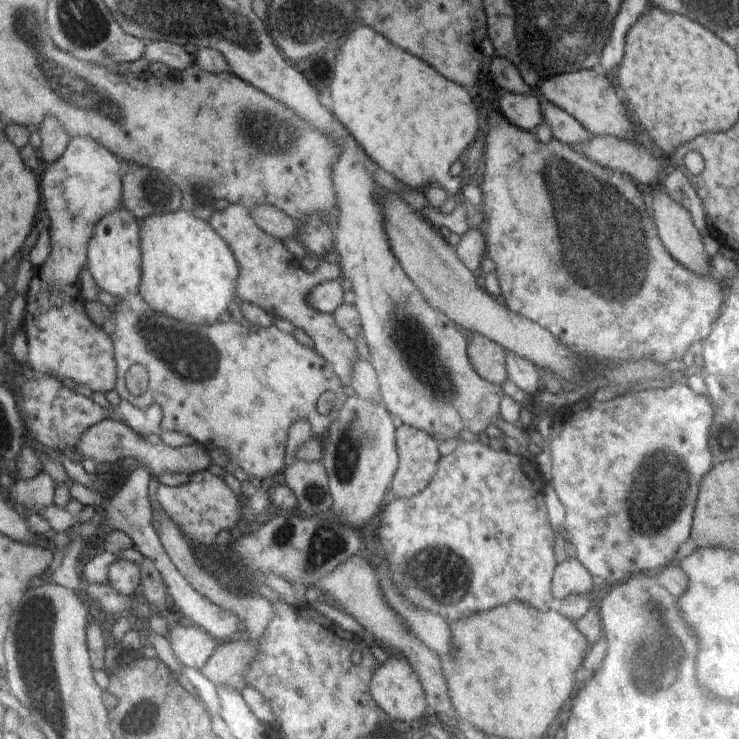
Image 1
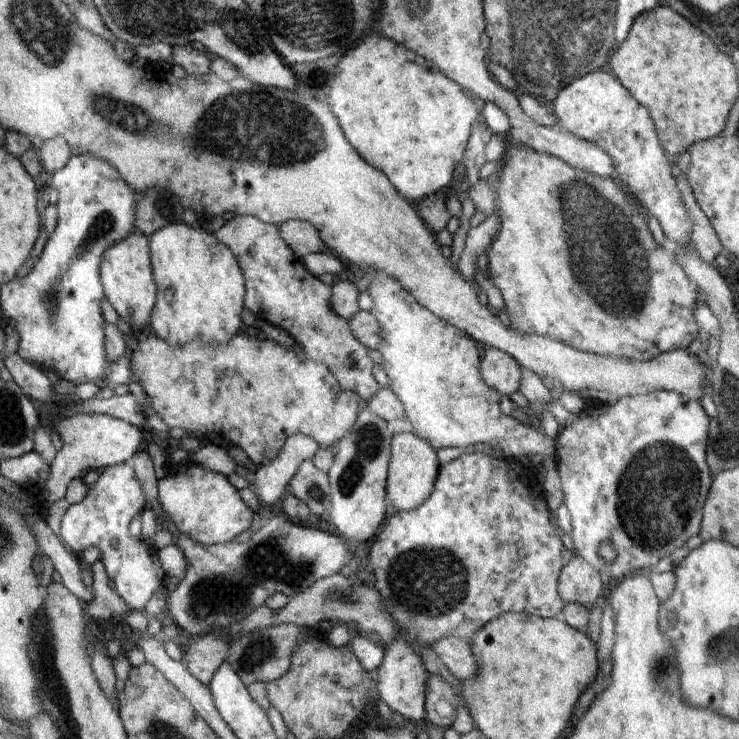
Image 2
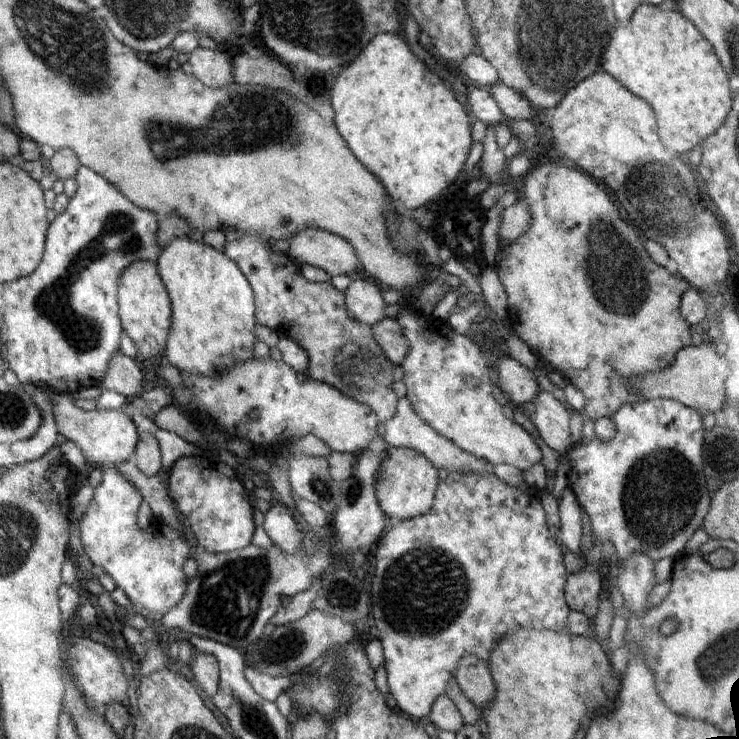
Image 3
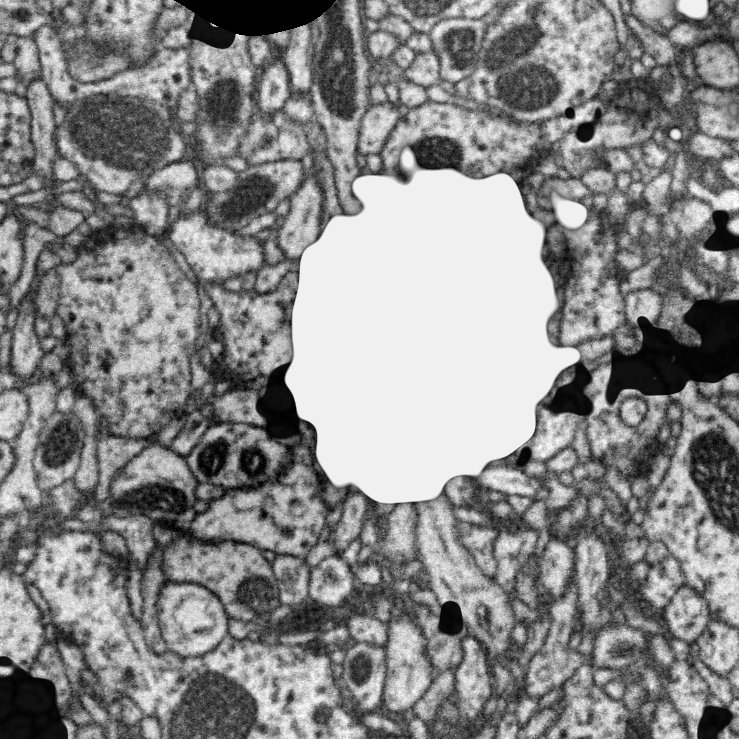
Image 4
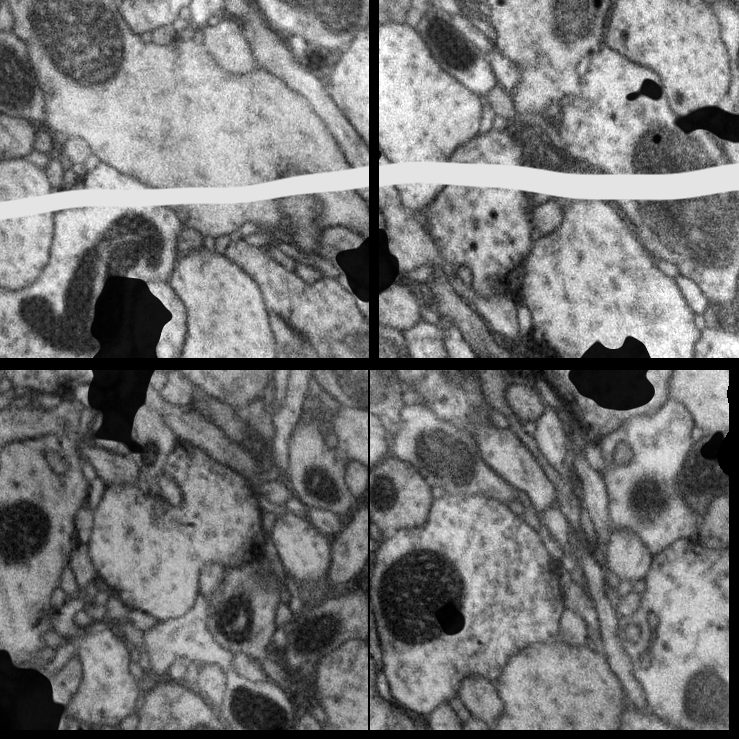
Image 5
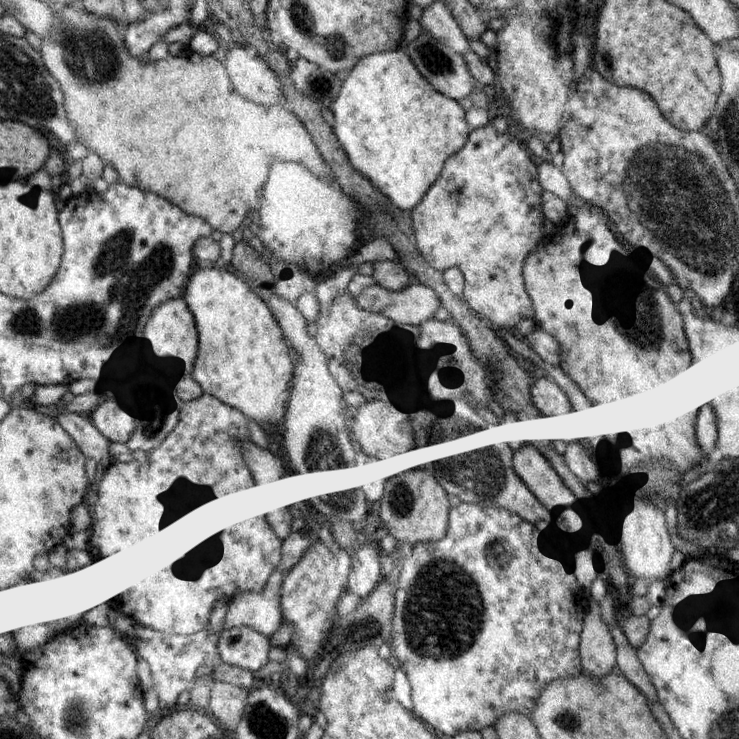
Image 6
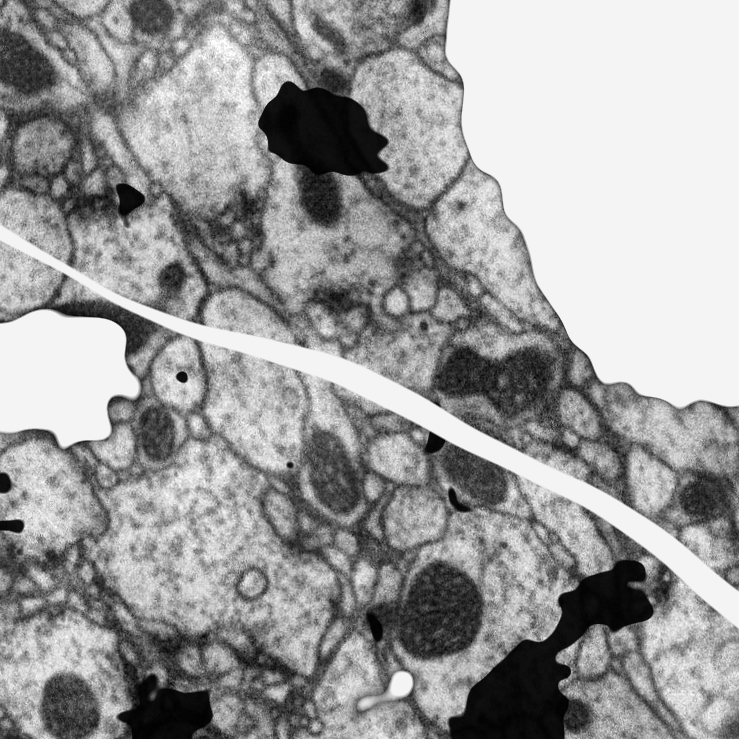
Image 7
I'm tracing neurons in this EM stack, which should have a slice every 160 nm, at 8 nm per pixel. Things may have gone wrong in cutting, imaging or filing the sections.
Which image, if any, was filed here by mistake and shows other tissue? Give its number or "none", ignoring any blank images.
4

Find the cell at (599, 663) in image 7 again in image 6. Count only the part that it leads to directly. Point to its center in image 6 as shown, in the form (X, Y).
(598, 651)

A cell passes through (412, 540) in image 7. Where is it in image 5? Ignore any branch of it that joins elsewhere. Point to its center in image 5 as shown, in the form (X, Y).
(398, 498)

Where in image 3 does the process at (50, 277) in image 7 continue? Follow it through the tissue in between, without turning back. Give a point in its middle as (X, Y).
(0, 223)

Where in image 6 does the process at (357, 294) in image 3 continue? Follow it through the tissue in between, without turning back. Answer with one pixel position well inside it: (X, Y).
(416, 305)

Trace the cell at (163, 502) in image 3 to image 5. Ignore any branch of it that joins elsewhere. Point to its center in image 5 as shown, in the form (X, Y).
(113, 468)

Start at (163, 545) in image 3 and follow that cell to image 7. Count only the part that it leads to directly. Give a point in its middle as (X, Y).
(176, 541)

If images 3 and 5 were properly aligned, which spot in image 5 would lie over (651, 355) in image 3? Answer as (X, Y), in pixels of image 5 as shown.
(660, 352)

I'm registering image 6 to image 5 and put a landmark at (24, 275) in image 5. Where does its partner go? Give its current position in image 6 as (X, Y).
(24, 276)

